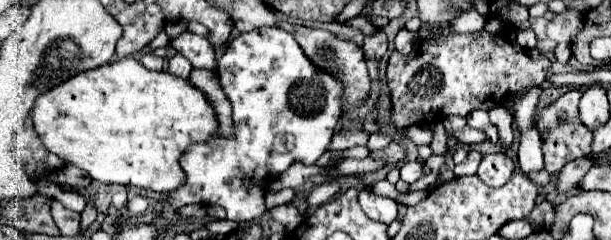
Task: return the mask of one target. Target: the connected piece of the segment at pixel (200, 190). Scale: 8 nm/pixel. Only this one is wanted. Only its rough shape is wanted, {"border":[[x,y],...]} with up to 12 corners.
{"border":[[281,28],[233,38],[217,76],[233,106],[181,154],[175,210],[265,212],[261,180],[315,164],[343,86]]}

